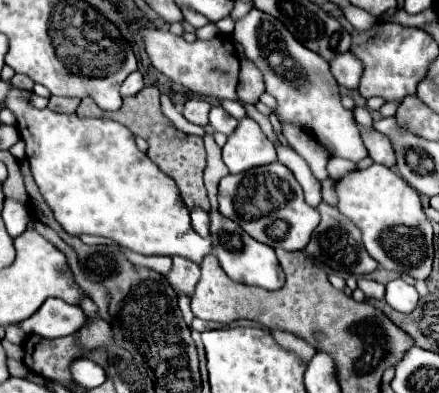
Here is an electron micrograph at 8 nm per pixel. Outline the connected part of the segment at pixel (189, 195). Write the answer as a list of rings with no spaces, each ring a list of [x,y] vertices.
[[[144,87],[140,93],[132,97],[124,97],[124,103],[118,111],[102,111],[92,99],[82,99],[76,115],[80,117],[100,117],[100,119],[112,119],[122,125],[126,125],[136,137],[142,137],[148,141],[148,157],[158,165],[160,171],[164,171],[168,177],[174,179],[174,183],[180,189],[180,197],[186,207],[202,207],[210,209],[208,195],[203,183],[204,167],[206,167],[206,151],[204,151],[204,142],[202,137],[188,137],[182,133],[176,133],[166,117],[160,113],[160,91],[156,87]]]

